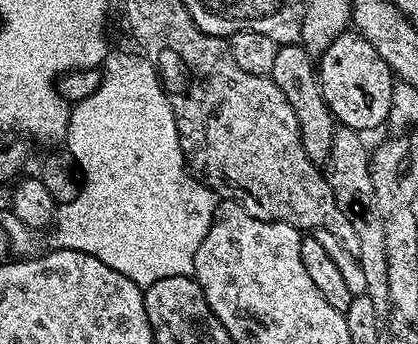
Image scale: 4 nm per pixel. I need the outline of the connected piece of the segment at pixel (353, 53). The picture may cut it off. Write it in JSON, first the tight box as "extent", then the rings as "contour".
{"extent":[318,31,394,131],"contour":[[[355,31],[338,35],[338,39],[334,39],[334,43],[330,43],[330,47],[326,47],[326,51],[318,58],[318,76],[322,99],[343,128],[365,131],[387,122],[392,106],[394,74],[386,59],[374,51],[365,37]]]}

